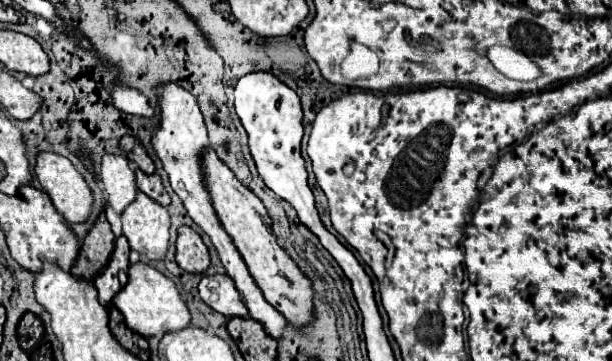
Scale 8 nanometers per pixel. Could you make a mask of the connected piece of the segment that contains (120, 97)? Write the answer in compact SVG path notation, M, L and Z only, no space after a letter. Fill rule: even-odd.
M117 84L117 86L113 86L111 98L113 98L113 104L127 114L139 114L139 116L147 116L147 118L153 116L153 108L149 106L147 98L137 90Z

